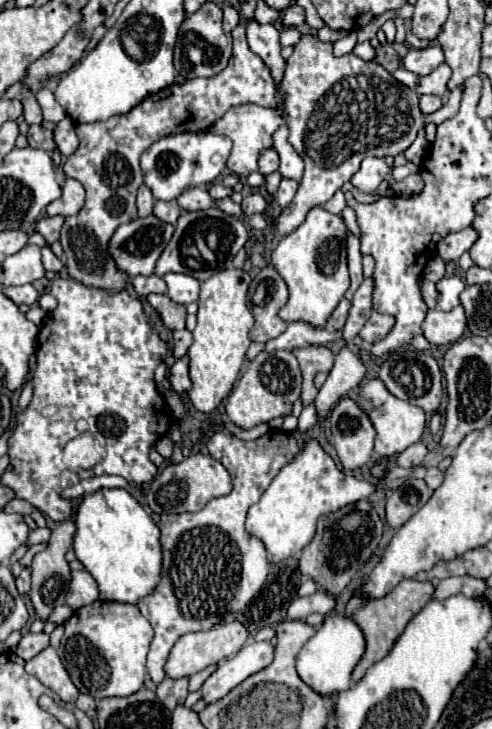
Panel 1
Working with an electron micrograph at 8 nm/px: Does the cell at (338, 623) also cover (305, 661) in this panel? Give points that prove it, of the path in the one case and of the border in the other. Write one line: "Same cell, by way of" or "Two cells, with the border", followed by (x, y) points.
Same cell, by way of (327, 645)

